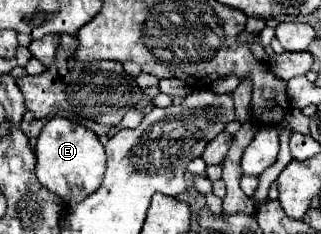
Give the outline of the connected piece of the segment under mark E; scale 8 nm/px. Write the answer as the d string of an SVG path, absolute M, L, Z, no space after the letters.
M55 116L43 126L37 138L35 156L37 156L35 172L37 172L39 182L49 192L65 200L67 204L77 204L85 200L89 194L93 194L99 188L103 180L103 172L105 172L103 144L99 142L95 132L87 130L85 126L73 124L67 118Z

